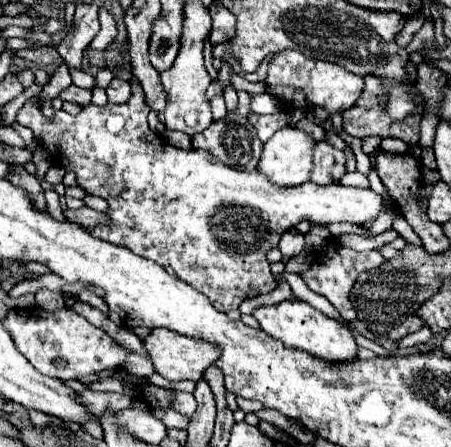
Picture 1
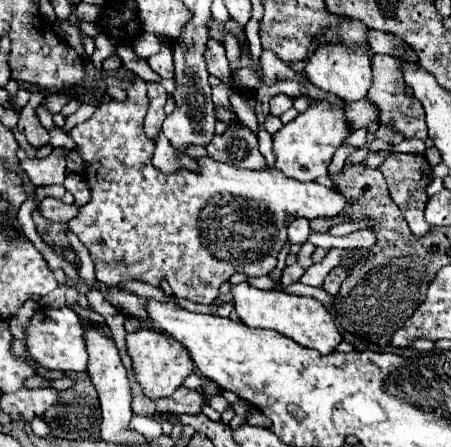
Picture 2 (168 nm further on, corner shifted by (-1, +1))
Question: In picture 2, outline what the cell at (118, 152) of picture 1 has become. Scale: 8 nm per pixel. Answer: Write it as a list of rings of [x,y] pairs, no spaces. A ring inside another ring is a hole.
[[[135,76],[133,86],[123,102],[111,100],[97,106],[93,118],[75,126],[71,138],[75,138],[77,152],[85,162],[85,180],[91,190],[91,200],[81,206],[79,214],[67,222],[69,230],[83,242],[95,262],[95,274],[99,282],[117,286],[125,280],[139,280],[151,286],[159,286],[161,280],[173,288],[175,298],[187,298],[197,304],[211,304],[219,292],[221,282],[229,280],[235,272],[247,276],[267,276],[277,266],[277,254],[287,242],[287,224],[293,218],[333,218],[345,206],[347,200],[333,188],[325,188],[315,182],[297,182],[285,178],[277,168],[243,170],[231,164],[215,162],[213,158],[201,158],[201,174],[189,170],[177,170],[163,174],[151,164],[155,142],[145,136],[143,116],[149,108],[145,82]]]

